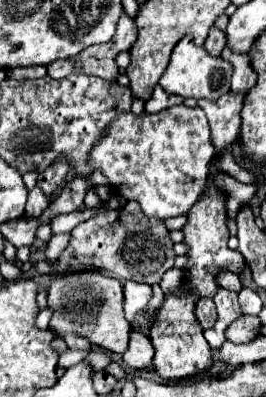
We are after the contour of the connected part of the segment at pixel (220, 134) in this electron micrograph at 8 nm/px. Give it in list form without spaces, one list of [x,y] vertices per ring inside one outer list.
[[[227,93],[217,101],[199,99],[197,105],[205,111],[211,127],[211,143],[217,151],[227,149],[239,137],[243,93]]]

